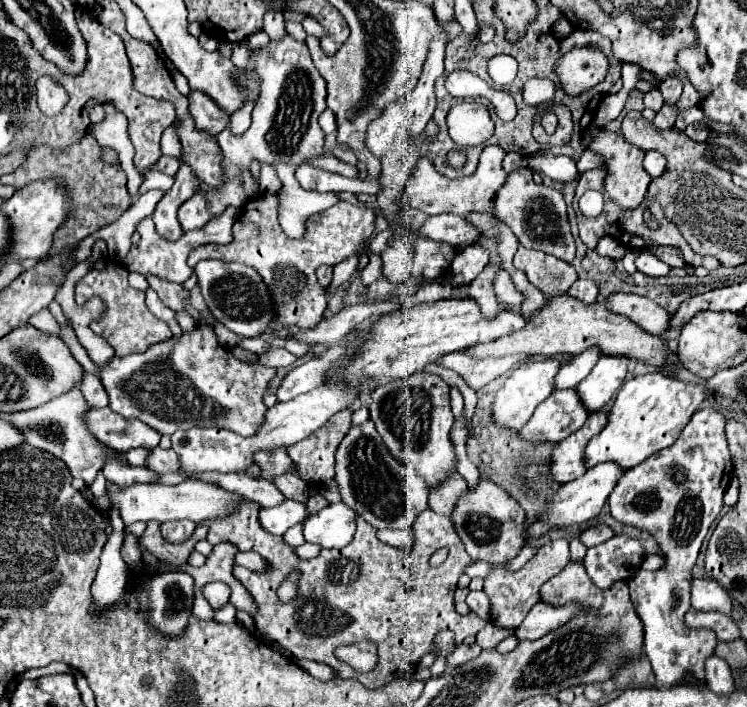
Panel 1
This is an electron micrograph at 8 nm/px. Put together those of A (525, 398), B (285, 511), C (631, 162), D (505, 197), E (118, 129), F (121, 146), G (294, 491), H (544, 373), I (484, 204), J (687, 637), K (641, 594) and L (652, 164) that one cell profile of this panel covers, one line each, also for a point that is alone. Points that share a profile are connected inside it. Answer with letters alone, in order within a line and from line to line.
A H
B
C
D
E F
G
I
J K
L

